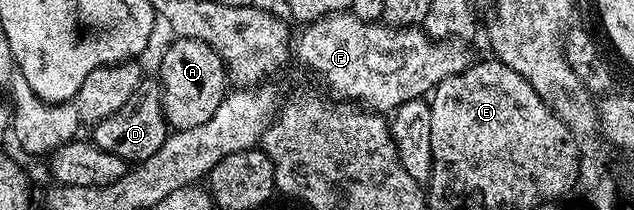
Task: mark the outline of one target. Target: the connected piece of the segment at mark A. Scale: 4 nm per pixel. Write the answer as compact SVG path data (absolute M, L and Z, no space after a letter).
M176 37L168 45L168 50L160 57L160 102L164 120L173 130L202 127L222 103L229 92L228 73L224 70L222 59L206 43L198 39Z

